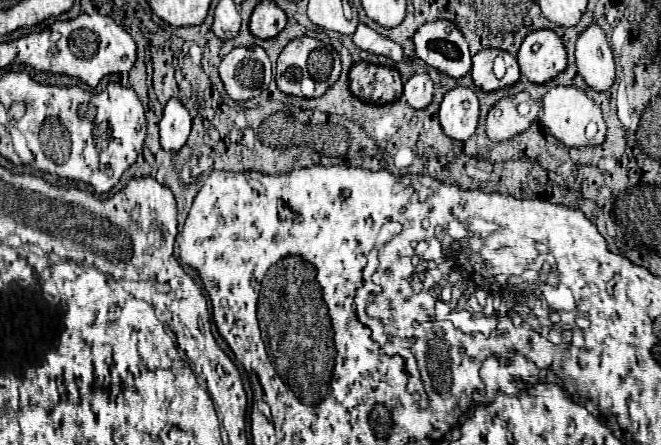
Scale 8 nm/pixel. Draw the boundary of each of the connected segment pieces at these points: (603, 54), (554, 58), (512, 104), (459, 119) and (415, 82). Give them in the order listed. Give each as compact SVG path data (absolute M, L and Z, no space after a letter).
M588 26L576 42L576 66L578 74L596 92L606 92L612 88L616 78L614 54L600 26Z
M552 30L530 32L516 58L520 72L534 84L546 84L568 68L566 48Z
M520 92L512 98L502 98L488 112L486 118L486 134L494 142L510 140L526 132L534 120L538 120L540 104L530 98L528 92Z
M464 86L448 90L440 104L438 118L448 138L458 142L468 140L474 134L480 118L480 104L474 90Z
M426 72L424 74L414 74L404 84L404 98L416 110L428 108L430 102L432 102L432 88L434 88L434 84L432 84L432 80Z

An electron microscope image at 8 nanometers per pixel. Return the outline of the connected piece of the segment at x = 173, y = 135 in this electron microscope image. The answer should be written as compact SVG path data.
M172 98L166 108L164 116L160 120L160 144L168 152L176 152L186 144L186 138L190 134L192 118L184 104L178 98Z

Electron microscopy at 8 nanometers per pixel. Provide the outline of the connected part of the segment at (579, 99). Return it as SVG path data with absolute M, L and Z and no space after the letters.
M556 86L544 94L540 122L552 132L556 140L560 140L568 148L600 146L606 140L606 122L600 108L582 90L574 86Z

